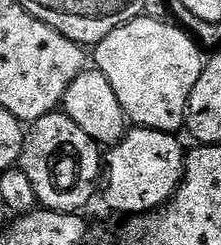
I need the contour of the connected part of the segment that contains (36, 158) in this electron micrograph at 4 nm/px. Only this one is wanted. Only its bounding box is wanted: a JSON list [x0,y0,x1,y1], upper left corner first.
[18,110,101,214]

